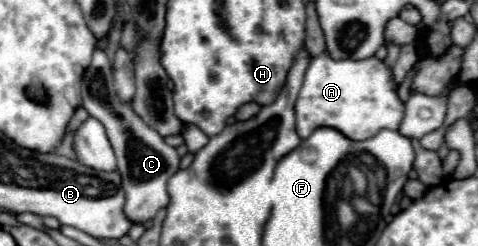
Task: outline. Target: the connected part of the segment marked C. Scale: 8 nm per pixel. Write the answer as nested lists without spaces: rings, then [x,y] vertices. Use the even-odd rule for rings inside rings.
[[[103,50],[93,52],[91,66],[83,78],[83,106],[87,112],[97,118],[107,132],[107,138],[117,156],[121,186],[125,192],[125,216],[129,222],[149,222],[155,218],[159,208],[169,204],[167,180],[179,170],[179,154],[173,146],[165,144],[165,140],[149,128],[131,108],[131,104],[123,102],[115,90],[111,76],[111,62]]]

